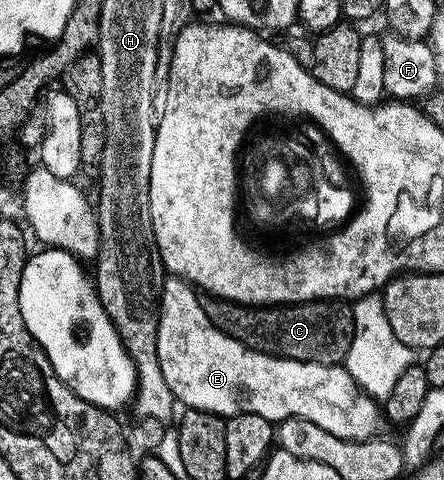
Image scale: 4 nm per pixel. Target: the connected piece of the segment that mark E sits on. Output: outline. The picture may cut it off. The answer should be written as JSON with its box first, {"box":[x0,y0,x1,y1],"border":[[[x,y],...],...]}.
{"box":[156,277,382,442],"border":[[[165,277],[156,320],[156,356],[162,368],[162,377],[166,384],[170,384],[173,399],[179,405],[181,402],[181,407],[190,410],[205,410],[219,414],[225,420],[233,418],[235,414],[253,414],[273,424],[282,423],[287,418],[305,418],[318,424],[318,428],[326,428],[326,432],[334,436],[355,442],[373,437],[382,423],[381,407],[357,386],[343,365],[327,366],[275,358],[243,346],[210,324],[210,316],[206,316],[201,295],[183,278]]]}

